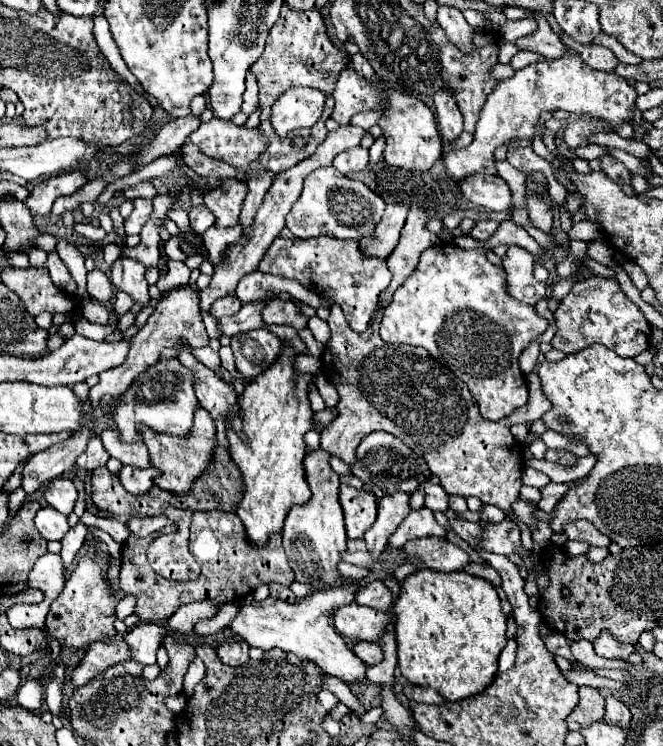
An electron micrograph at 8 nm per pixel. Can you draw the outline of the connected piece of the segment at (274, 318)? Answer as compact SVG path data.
M273 298L273 302L269 302L265 310L261 310L261 316L265 324L287 324L287 326L293 326L295 330L301 330L307 326L307 318L299 312L293 300Z

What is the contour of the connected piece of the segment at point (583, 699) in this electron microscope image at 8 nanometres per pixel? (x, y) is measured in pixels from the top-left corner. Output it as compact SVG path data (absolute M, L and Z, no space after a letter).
M581 686L579 688L579 704L573 710L573 714L569 714L567 718L567 726L569 730L583 730L589 724L601 720L605 714L605 698L599 694L599 690L589 688L589 686Z

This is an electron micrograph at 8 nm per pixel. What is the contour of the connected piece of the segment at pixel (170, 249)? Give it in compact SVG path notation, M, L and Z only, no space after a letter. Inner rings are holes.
M169 238L169 240L165 242L165 254L167 254L169 260L181 260L181 262L187 260L187 254L179 248L179 242L177 242L175 238Z

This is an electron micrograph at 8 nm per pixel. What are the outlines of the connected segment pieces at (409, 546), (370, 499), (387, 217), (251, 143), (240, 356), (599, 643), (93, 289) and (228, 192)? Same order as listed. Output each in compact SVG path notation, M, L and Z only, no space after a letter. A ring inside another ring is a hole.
M417 538L413 542L407 542L403 550L415 558L421 558L425 568L431 568L435 572L457 572L463 570L465 564L469 564L467 552L463 552L459 546L451 544L445 538Z
M341 484L339 500L341 500L343 512L345 512L347 536L351 540L363 538L365 530L375 522L375 516L377 516L375 494L351 488L347 484Z
M387 204L381 222L377 222L373 236L359 238L359 248L365 256L371 258L387 258L397 246L397 238L407 218L407 208L403 204Z
M203 122L191 136L189 140L209 158L223 160L237 170L249 168L267 148L267 138L257 130L257 128L245 128L245 126L235 126L233 122Z
M267 328L253 330L249 334L237 334L231 338L235 362L245 378L257 378L265 372L283 352L283 342Z
M601 632L593 646L599 656L609 658L609 660L627 660L635 652L633 644L621 644L607 632Z
M95 268L93 272L87 272L87 292L91 298L99 302L111 302L115 298L111 280L99 268Z
M221 186L221 190L213 190L213 194L203 196L205 206L215 214L215 226L227 228L239 222L241 204L245 200L245 186Z

